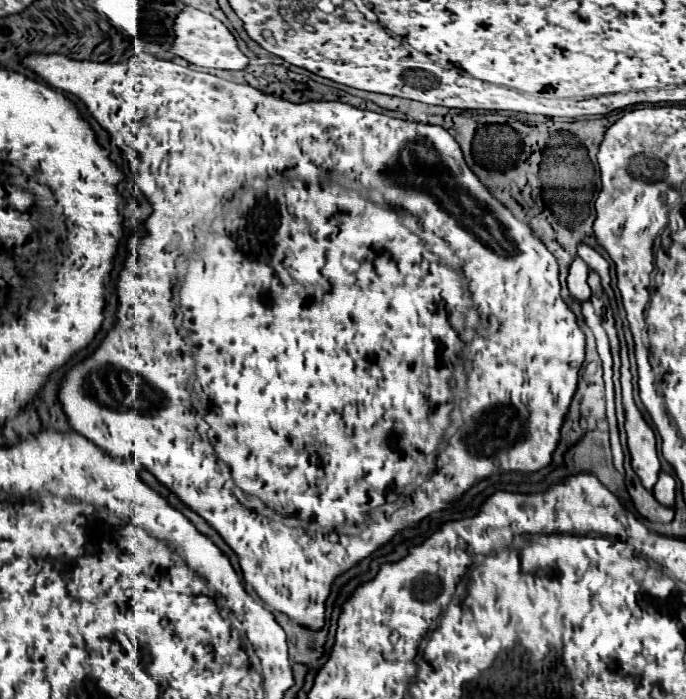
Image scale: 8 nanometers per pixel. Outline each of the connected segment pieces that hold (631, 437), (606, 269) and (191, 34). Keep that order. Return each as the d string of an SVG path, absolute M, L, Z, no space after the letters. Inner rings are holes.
M622 344L620 348L620 358L622 358L622 368L620 368L620 382L622 382L622 404L624 404L624 430L628 434L628 450L632 458L632 470L638 474L640 482L644 488L652 490L652 486L658 480L660 472L660 460L656 454L656 438L652 428L646 424L642 418L640 410L636 408L632 400L632 384L630 384L630 364L628 364L628 354Z
M584 244L584 246L578 246L578 256L600 276L606 294L612 296L612 288L610 288L610 266L608 266L608 262L606 262L596 250L592 250L592 248L586 246L586 244Z
M184 8L174 24L176 32L176 42L172 46L172 52L182 56L184 60L204 66L204 68L222 68L222 70L242 70L248 64L248 58L238 50L236 38L230 34L230 30L216 20L214 16L194 10L194 8Z

